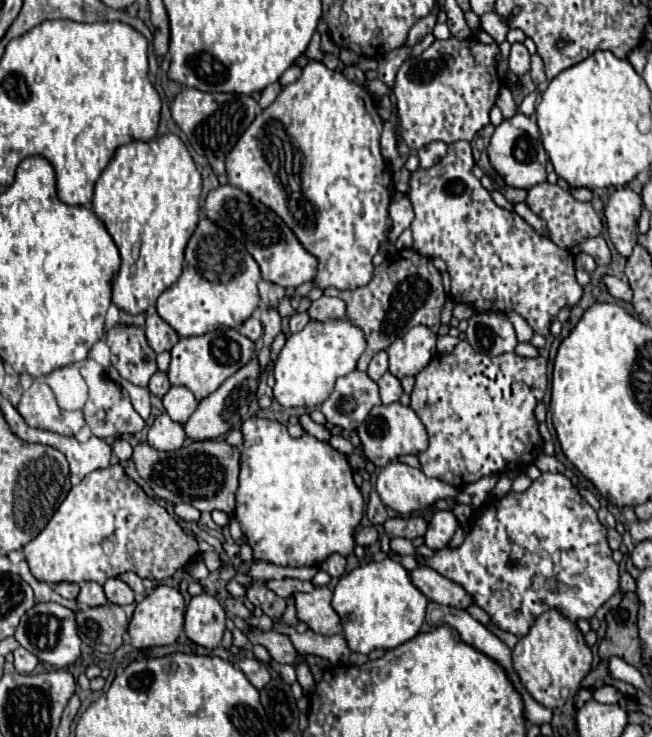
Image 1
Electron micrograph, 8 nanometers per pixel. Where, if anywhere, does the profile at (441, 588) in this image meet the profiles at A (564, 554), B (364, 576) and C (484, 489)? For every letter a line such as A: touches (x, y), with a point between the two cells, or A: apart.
A: touches (449, 580)
B: touches (416, 587)
C: apart

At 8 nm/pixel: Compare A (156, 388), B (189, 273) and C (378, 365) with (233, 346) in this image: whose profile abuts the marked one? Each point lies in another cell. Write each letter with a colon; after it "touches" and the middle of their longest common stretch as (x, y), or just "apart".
A: touches (168, 379)
B: touches (210, 331)
C: apart

